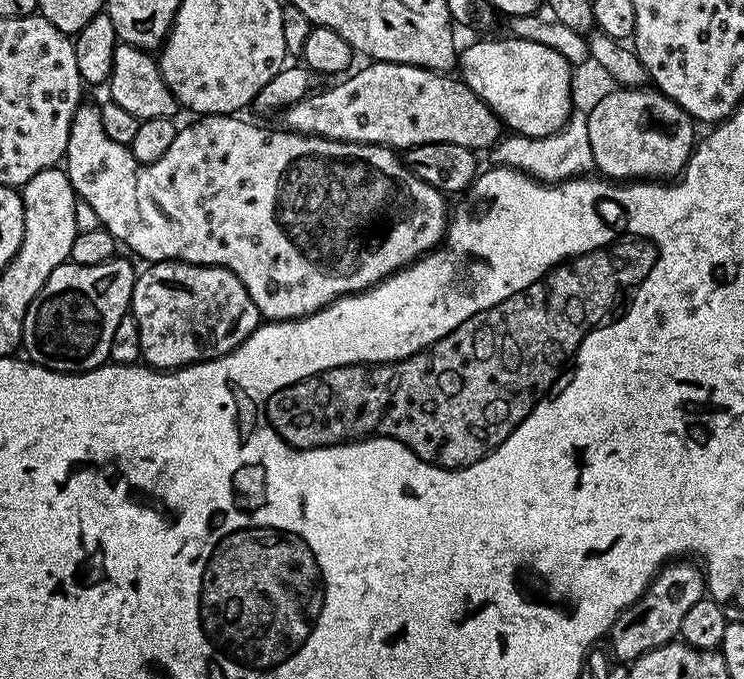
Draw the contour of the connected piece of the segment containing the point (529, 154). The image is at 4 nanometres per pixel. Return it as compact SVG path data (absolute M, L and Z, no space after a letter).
M584 110L573 111L562 126L562 130L542 138L530 138L515 134L501 135L500 139L487 149L486 156L488 156L487 163L489 165L525 172L533 180L545 184L560 184L563 180L575 180L583 177L585 174L591 173L594 168L594 154L590 154L588 113Z

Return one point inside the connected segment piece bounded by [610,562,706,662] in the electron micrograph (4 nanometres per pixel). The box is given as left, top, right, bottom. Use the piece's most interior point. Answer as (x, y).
(654, 619)

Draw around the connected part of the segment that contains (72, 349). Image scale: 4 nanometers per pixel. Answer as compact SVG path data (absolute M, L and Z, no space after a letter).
M113 258L98 266L78 266L65 262L54 269L50 278L46 278L42 290L38 290L34 302L30 302L30 310L26 310L22 348L28 351L25 352L27 359L55 372L89 372L109 359L114 330L122 318L129 315L138 275L137 269L132 269L131 259L120 259Z

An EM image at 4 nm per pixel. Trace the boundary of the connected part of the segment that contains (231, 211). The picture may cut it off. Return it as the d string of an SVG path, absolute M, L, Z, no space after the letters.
M81 103L74 114L74 122L70 122L70 138L66 146L66 171L72 188L77 197L88 203L90 210L98 214L100 227L105 228L114 239L122 242L133 252L133 257L141 256L144 262L158 260L181 260L187 264L207 264L230 270L246 286L250 298L254 298L254 306L258 306L261 317L265 321L300 320L304 316L314 314L319 308L325 308L340 296L353 296L356 292L365 292L380 283L392 273L407 268L408 265L419 260L426 252L432 251L441 243L445 232L448 231L450 219L450 204L446 201L445 193L439 192L434 186L422 182L404 164L403 159L393 149L382 144L359 144L358 142L342 142L321 136L304 136L301 132L259 128L248 120L239 120L236 114L227 116L200 116L193 124L179 129L170 142L170 150L158 158L153 164L140 164L134 158L131 147L127 144L110 142L106 130L102 130L102 114L94 103Z

